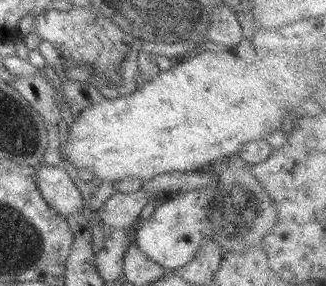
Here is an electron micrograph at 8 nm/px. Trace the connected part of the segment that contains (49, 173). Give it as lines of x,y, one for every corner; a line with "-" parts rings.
40,164
33,173
33,182
41,198
59,215
67,217
83,211
83,197
61,164

